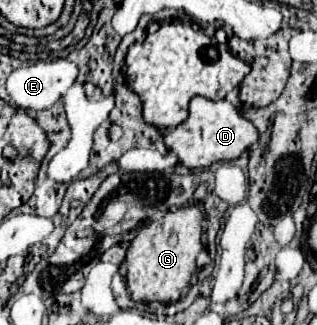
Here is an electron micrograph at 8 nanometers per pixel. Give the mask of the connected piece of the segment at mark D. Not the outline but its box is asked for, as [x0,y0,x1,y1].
[164,96,258,170]

